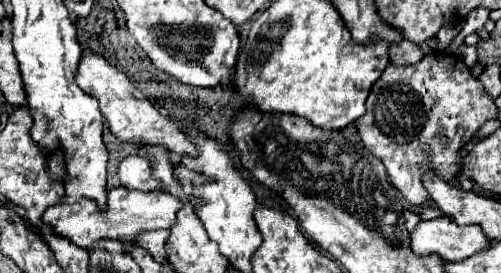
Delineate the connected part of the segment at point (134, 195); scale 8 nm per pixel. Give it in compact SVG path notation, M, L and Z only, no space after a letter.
M128 188L108 190L108 214L96 214L96 206L92 202L78 204L54 204L42 214L42 224L52 228L56 236L68 238L80 248L90 248L92 242L100 238L112 238L128 242L136 230L156 230L170 228L176 222L176 212L184 206L184 200L178 200L170 192L142 192Z

